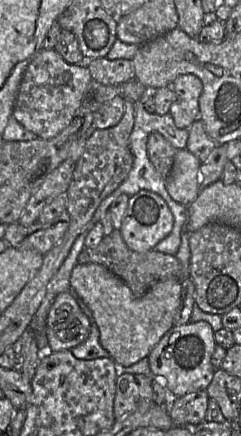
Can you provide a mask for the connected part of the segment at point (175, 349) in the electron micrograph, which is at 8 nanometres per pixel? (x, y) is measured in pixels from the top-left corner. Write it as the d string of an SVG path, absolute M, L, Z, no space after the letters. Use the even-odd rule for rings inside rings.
M205 321L172 327L147 356L152 377L166 379L166 388L171 398L187 393L206 391L215 373L211 358L217 345L214 331Z

